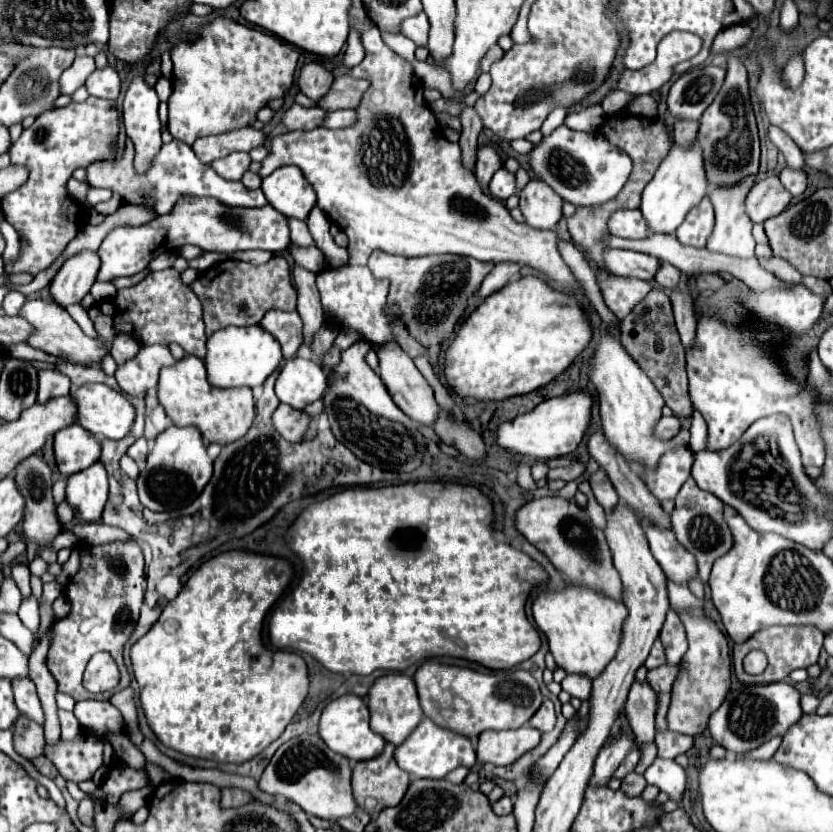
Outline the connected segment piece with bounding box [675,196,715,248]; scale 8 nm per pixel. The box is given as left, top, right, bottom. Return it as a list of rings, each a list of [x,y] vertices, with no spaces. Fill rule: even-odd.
[[[705,196],[685,218],[685,222],[677,228],[677,240],[687,246],[703,248],[707,244],[707,238],[713,232],[713,206],[711,200]]]

